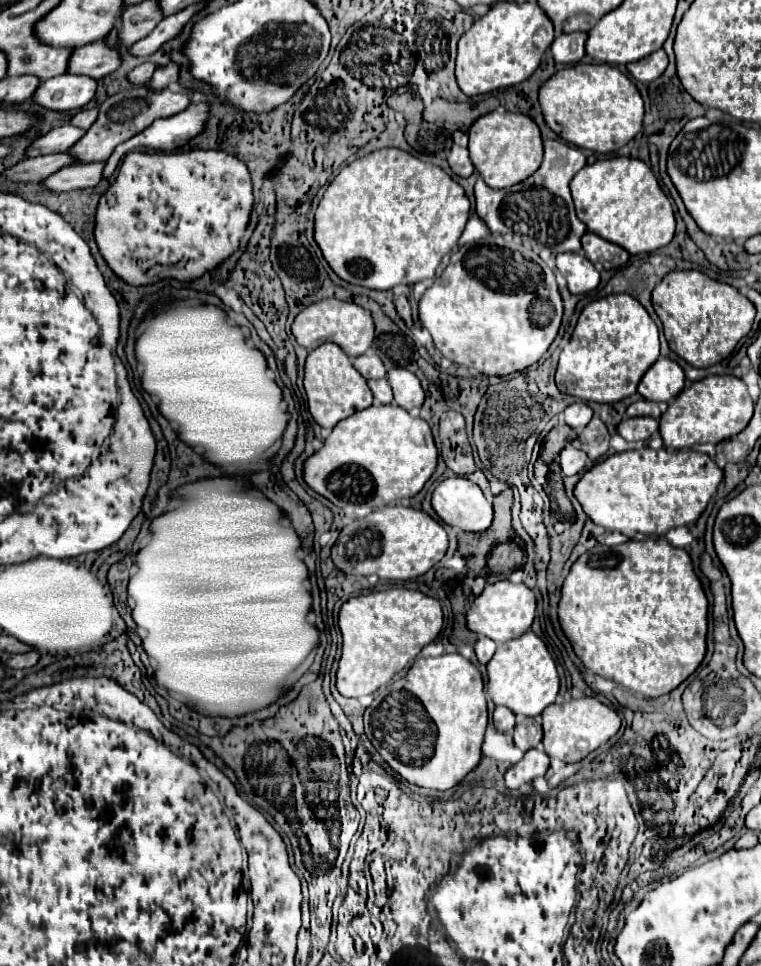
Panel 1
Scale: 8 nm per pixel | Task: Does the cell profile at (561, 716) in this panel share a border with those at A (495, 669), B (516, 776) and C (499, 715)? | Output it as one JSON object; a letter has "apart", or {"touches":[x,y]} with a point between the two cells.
{"A":{"touches":[547,707]},"B":{"touches":[544,751]},"C":"apart"}

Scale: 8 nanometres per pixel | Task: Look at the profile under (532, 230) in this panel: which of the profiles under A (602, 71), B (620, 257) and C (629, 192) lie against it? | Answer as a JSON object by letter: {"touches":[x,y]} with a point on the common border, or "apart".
{"A":{"touches":[569,143]},"B":{"touches":[580,241]},"C":{"touches":[572,198]}}

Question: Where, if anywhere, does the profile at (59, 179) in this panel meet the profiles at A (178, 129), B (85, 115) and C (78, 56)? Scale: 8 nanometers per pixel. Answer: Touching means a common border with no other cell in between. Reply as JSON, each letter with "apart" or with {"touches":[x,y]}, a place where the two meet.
{"A":{"touches":[102,170]},"B":"apart","C":"apart"}

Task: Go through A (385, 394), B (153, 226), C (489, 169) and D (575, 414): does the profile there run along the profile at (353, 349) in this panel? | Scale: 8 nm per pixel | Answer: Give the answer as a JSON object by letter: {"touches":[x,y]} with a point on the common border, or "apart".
{"A":"apart","B":"apart","C":"apart","D":"apart"}

